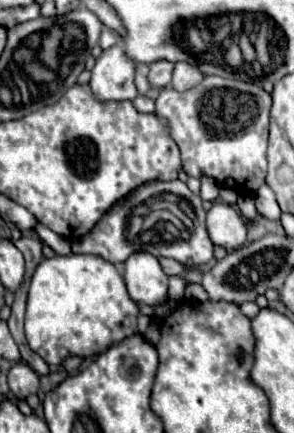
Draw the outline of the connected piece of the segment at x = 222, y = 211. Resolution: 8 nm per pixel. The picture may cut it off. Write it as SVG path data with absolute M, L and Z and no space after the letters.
M214 203L206 217L206 227L214 245L234 251L246 243L248 221L232 205Z

